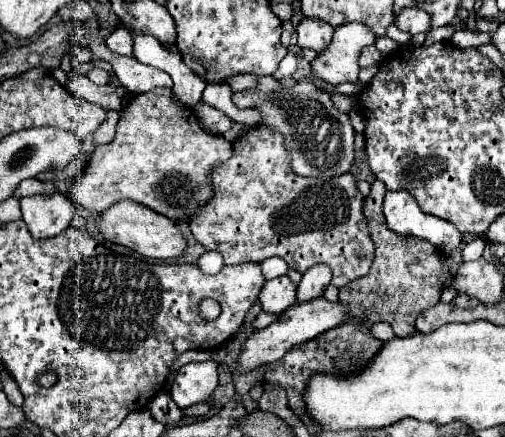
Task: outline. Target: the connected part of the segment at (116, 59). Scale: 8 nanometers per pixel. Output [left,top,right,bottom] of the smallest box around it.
[84,18,172,94]

